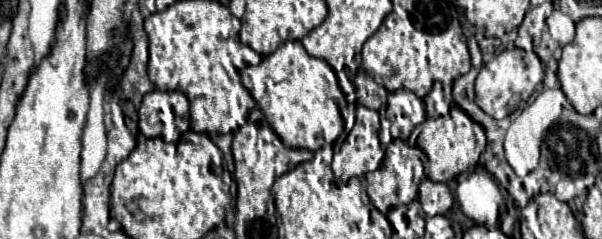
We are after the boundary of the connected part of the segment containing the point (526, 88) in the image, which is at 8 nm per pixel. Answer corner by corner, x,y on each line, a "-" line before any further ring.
520,48
504,50
492,62
482,66
475,80
475,102
486,114
494,118
506,118
516,109
521,100
528,100
532,96
538,84
542,84
542,78
544,78
544,66
534,52
526,52

